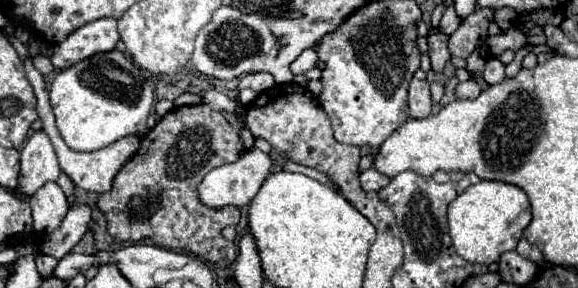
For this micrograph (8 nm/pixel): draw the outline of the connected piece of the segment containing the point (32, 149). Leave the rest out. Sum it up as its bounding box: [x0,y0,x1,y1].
[18,131,62,195]

